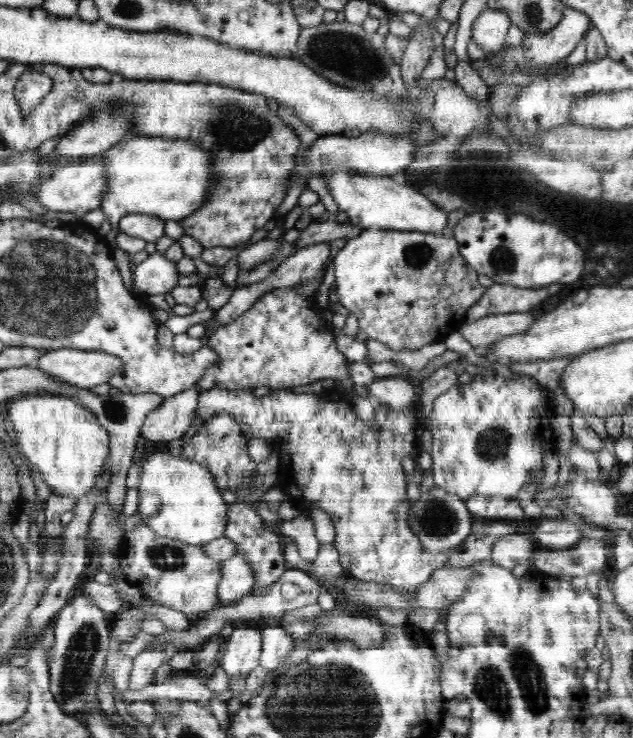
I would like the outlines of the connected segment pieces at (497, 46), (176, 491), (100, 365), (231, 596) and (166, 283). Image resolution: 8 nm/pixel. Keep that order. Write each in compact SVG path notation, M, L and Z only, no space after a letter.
M484 9L472 26L472 39L489 54L498 52L504 48L511 25L508 13Z
M158 452L158 453L149 453L145 455L142 459L143 463L143 469L141 470L140 476L139 476L139 514L142 516L142 519L144 520L144 523L149 527L152 528L153 532L156 532L156 535L159 535L161 537L166 537L169 539L178 540L181 542L184 542L186 544L192 545L192 546L202 546L204 544L212 543L213 541L216 541L217 539L225 537L225 529L228 525L229 519L228 519L228 510L229 510L229 498L225 496L224 493L220 489L217 488L214 477L212 476L212 473L201 464L198 464L197 462L194 462L192 460L188 460L186 457L181 456L173 456L169 452Z
M52 349L43 351L36 369L81 389L106 384L122 371L122 359L104 351Z
M232 556L221 562L223 576L218 584L219 606L233 605L245 596L254 594L256 576L242 556Z
M156 252L136 264L133 284L149 296L166 294L178 286L180 276L176 263Z

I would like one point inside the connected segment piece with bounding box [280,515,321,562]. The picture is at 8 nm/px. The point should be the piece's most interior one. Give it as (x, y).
(302, 529)

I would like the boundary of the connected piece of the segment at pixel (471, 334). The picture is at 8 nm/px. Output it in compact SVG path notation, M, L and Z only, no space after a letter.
M510 312L484 316L476 322L466 322L458 331L473 347L482 348L500 342L504 336L528 332L532 322L534 316L528 312Z

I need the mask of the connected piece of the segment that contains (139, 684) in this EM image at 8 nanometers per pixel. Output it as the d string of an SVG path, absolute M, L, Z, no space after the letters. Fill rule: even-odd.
M164 648L144 649L133 658L133 669L129 677L129 688L132 691L140 690L152 683L154 672L167 661Z

